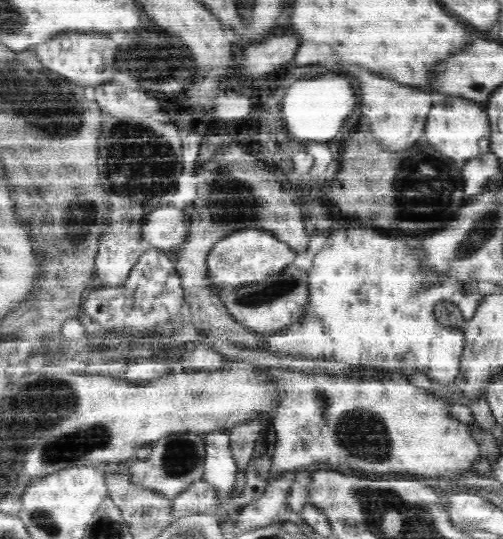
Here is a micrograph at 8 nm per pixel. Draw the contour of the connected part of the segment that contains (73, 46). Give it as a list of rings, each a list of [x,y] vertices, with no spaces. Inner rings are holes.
[[[71,32],[65,36],[55,36],[55,40],[49,40],[45,44],[39,44],[35,52],[37,52],[37,58],[41,60],[41,64],[45,68],[49,68],[51,72],[55,72],[57,76],[63,76],[65,80],[75,82],[83,88],[99,88],[105,84],[111,84],[113,78],[121,72],[121,68],[103,68],[105,60],[99,56],[103,50],[109,54],[117,52],[117,44],[111,36],[105,36],[105,38],[97,36],[95,38],[93,34]],[[93,48],[97,48],[97,56],[93,54]]]

